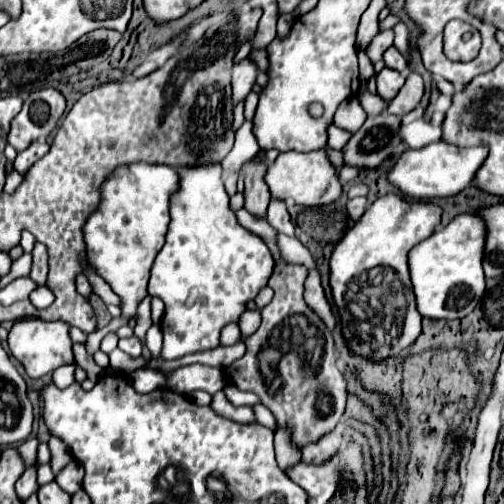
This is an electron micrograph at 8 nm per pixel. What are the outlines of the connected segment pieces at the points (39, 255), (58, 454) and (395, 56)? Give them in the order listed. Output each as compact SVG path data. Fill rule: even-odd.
M36 242L34 250L32 250L32 272L30 278L38 284L44 286L46 284L46 276L48 276L48 256L46 256L46 246Z
M50 438L50 440L48 440L48 448L50 448L50 456L52 456L50 464L52 464L52 468L54 468L54 470L62 468L66 462L70 462L70 460L72 460L72 456L70 456L68 448L66 448L60 440Z
M390 46L390 48L384 52L384 64L386 64L388 68L394 68L394 70L404 72L404 74L406 74L406 68L408 68L406 58L404 58L404 56L398 52L398 48L394 48L394 46Z

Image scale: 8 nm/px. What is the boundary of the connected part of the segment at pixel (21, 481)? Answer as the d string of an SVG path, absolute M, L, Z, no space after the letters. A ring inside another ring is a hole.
M30 466L18 478L18 482L16 482L16 494L18 494L18 498L22 502L26 502L36 490L38 490L38 484L36 484L36 466Z

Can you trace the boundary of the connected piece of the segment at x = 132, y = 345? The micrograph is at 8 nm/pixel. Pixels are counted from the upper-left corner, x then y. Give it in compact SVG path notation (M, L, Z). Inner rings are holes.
M132 336L132 338L121 338L118 341L118 348L124 354L128 354L130 358L138 358L140 352L142 352L142 342L136 336Z

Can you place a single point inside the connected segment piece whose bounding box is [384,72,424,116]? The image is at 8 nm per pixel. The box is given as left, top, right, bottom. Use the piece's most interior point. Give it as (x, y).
(409, 96)

